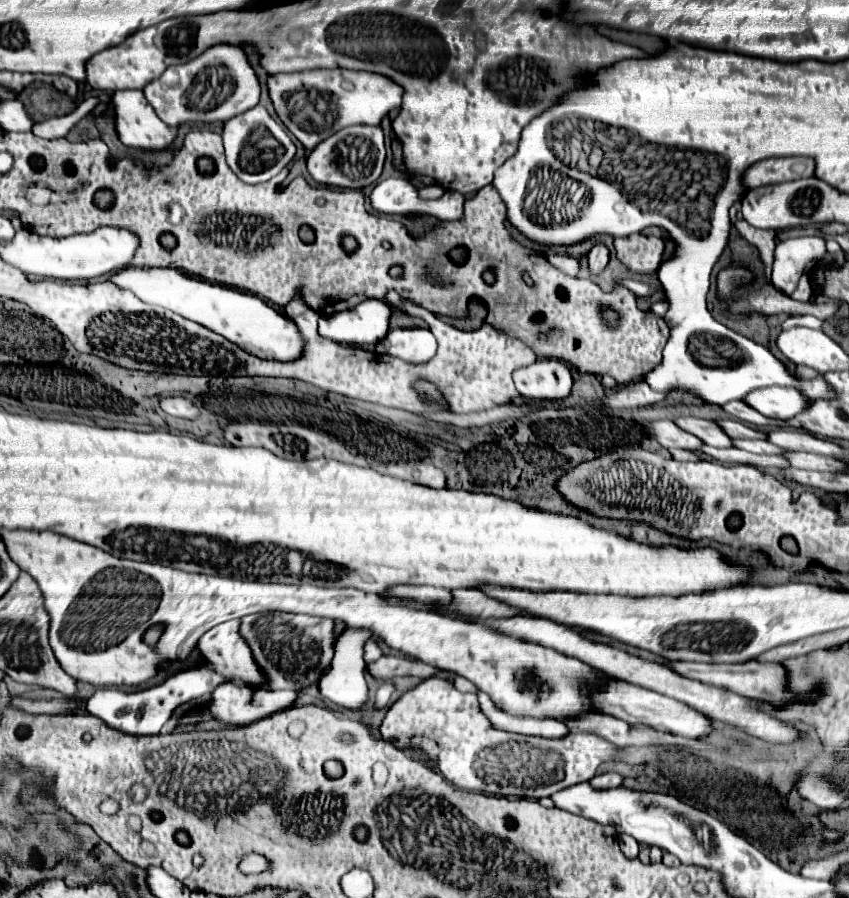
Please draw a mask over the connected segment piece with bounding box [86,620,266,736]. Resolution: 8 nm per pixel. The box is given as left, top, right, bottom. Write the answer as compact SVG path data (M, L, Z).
M230 620L230 622L224 622L222 626L210 628L206 634L202 634L196 646L202 654L202 662L166 678L158 686L140 690L140 692L130 692L130 694L114 690L114 688L98 688L86 702L88 712L100 718L106 726L114 730L120 730L132 736L154 736L160 732L160 728L166 724L166 720L172 716L172 712L178 706L190 704L192 700L196 700L194 704L208 700L210 694L220 684L240 680L244 686L250 686L254 690L262 688L266 678L260 666L256 666L256 660L246 640L238 634L238 626L240 626L240 620Z

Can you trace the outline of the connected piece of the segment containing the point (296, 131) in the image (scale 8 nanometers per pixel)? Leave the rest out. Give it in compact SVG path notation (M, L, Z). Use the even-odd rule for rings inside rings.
M306 70L294 74L276 74L268 78L268 92L274 102L276 114L284 126L302 142L306 150L314 150L324 138L346 126L380 126L380 120L390 112L400 108L402 88L390 78L356 72L356 70ZM310 102L324 104L324 108L312 108ZM334 106L334 112L332 112Z

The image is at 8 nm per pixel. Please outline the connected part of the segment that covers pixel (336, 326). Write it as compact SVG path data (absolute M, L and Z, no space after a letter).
M364 300L354 308L322 314L318 334L338 344L378 344L388 330L390 308L380 300Z

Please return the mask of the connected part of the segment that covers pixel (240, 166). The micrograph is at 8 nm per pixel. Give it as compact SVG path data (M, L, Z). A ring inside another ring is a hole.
M260 104L246 110L244 114L226 120L222 128L222 140L228 166L246 184L260 184L270 180L296 156L296 146L286 134L286 130Z

